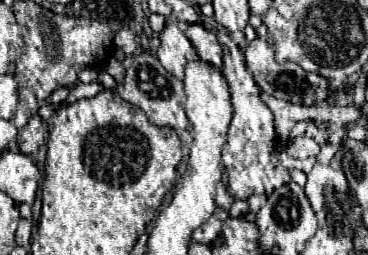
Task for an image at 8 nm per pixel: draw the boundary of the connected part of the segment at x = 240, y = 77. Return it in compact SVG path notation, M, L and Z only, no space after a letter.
M212 27L212 33L218 35L218 41L224 49L224 55L226 55L226 65L224 65L222 73L230 85L232 107L234 107L234 117L230 123L228 139L226 139L224 149L222 149L222 167L228 175L228 189L230 189L234 199L248 199L252 193L268 195L274 189L278 189L290 181L288 169L284 169L278 161L274 161L274 153L276 153L274 115L258 97L260 89L254 83L250 71L246 69L244 55L242 55L240 47L224 31L218 31Z

